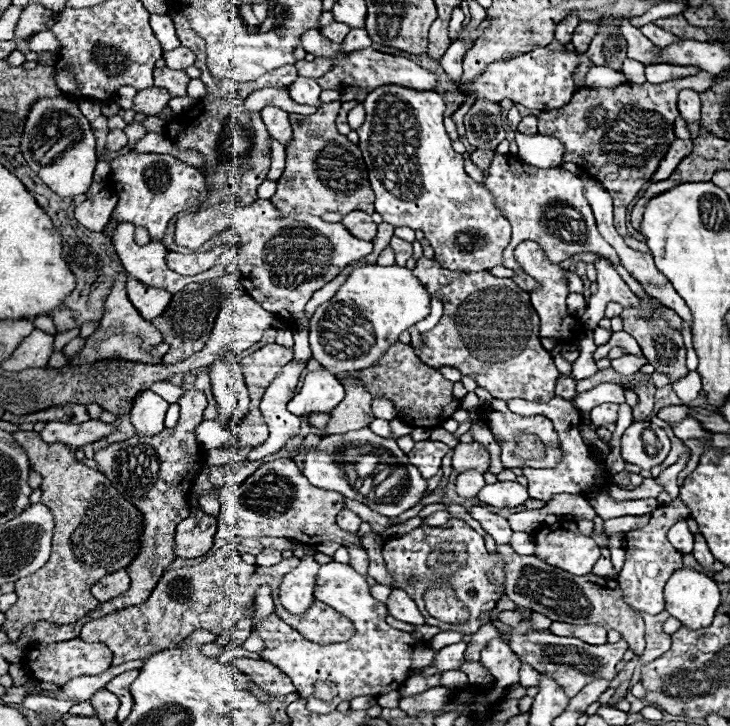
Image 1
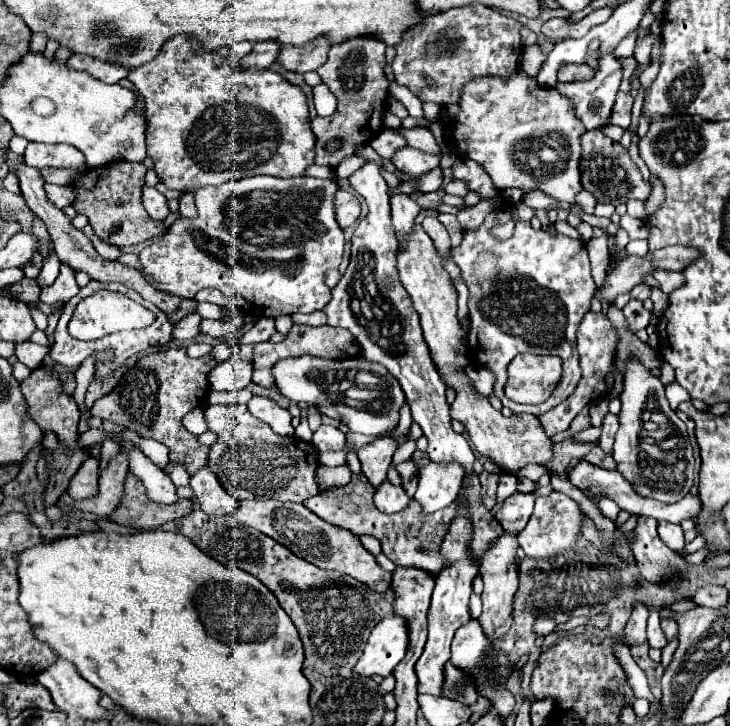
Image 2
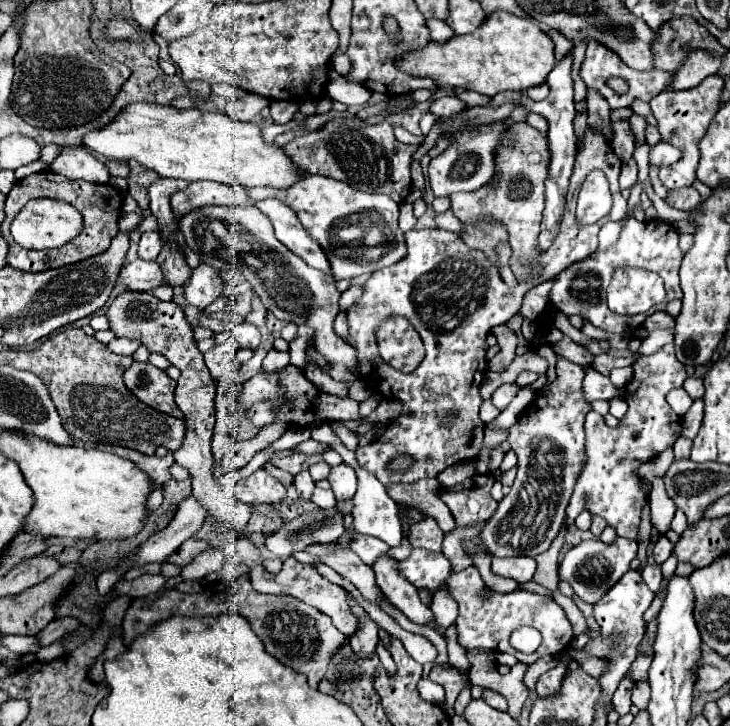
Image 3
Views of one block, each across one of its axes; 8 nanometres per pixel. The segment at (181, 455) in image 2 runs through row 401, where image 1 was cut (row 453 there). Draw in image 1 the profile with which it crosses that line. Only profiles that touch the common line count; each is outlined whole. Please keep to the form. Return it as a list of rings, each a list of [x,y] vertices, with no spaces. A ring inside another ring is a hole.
[[[188,390],[178,404],[181,410],[180,422],[176,424],[176,428],[166,428],[154,436],[132,436],[128,440],[98,450],[94,456],[94,460],[98,462],[98,472],[106,474],[106,478],[114,484],[114,488],[118,488],[118,492],[126,496],[144,518],[138,554],[134,556],[132,564],[128,564],[128,572],[132,578],[128,592],[112,600],[100,602],[96,610],[90,610],[80,622],[74,624],[50,624],[50,622],[30,624],[16,644],[26,644],[30,640],[50,644],[78,638],[82,626],[91,620],[100,618],[112,610],[122,610],[148,600],[150,592],[154,590],[154,584],[158,584],[166,568],[176,560],[174,556],[176,526],[188,516],[194,478],[206,464],[206,450],[196,440],[196,428],[204,420],[203,411],[207,406],[207,399],[201,391]]]

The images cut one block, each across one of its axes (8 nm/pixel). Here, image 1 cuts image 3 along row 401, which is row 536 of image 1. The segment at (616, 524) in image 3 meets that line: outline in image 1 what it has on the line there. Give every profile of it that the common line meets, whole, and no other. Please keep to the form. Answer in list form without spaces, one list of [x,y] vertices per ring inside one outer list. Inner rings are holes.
[[[676,498],[668,506],[658,506],[652,512],[652,518],[644,528],[636,528],[636,530],[628,532],[628,536],[626,536],[626,540],[628,540],[626,562],[618,574],[618,582],[624,592],[624,600],[634,610],[648,612],[648,614],[658,614],[664,610],[664,584],[674,570],[682,568],[682,552],[678,552],[666,540],[666,532],[670,530],[670,526],[678,518],[688,518],[688,514],[690,514],[690,510]]]

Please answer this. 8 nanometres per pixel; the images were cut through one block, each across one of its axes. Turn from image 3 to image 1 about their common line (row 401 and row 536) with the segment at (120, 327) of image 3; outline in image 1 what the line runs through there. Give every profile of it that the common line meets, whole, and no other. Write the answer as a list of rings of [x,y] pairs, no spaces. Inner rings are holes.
[[[198,510],[198,514],[188,516],[176,528],[176,558],[198,558],[204,556],[212,544],[216,534],[216,518]]]

